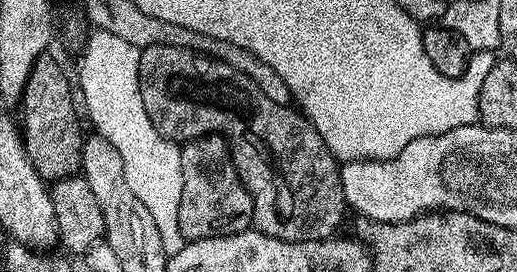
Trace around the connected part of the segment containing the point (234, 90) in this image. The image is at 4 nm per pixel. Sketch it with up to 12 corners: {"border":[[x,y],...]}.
{"border":[[173,45],[139,52],[149,121],[227,140],[254,230],[332,238],[340,164],[302,111]]}

